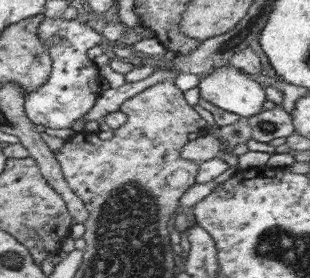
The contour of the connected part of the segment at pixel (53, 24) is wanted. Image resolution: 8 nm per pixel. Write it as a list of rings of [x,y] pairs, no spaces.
[[[44,17],[37,26],[38,40],[49,52],[50,72],[46,82],[36,91],[23,96],[23,111],[32,124],[44,128],[70,128],[75,120],[94,106],[99,90],[98,68],[86,57],[86,50],[98,45],[100,34],[84,25],[81,19],[65,20]]]

